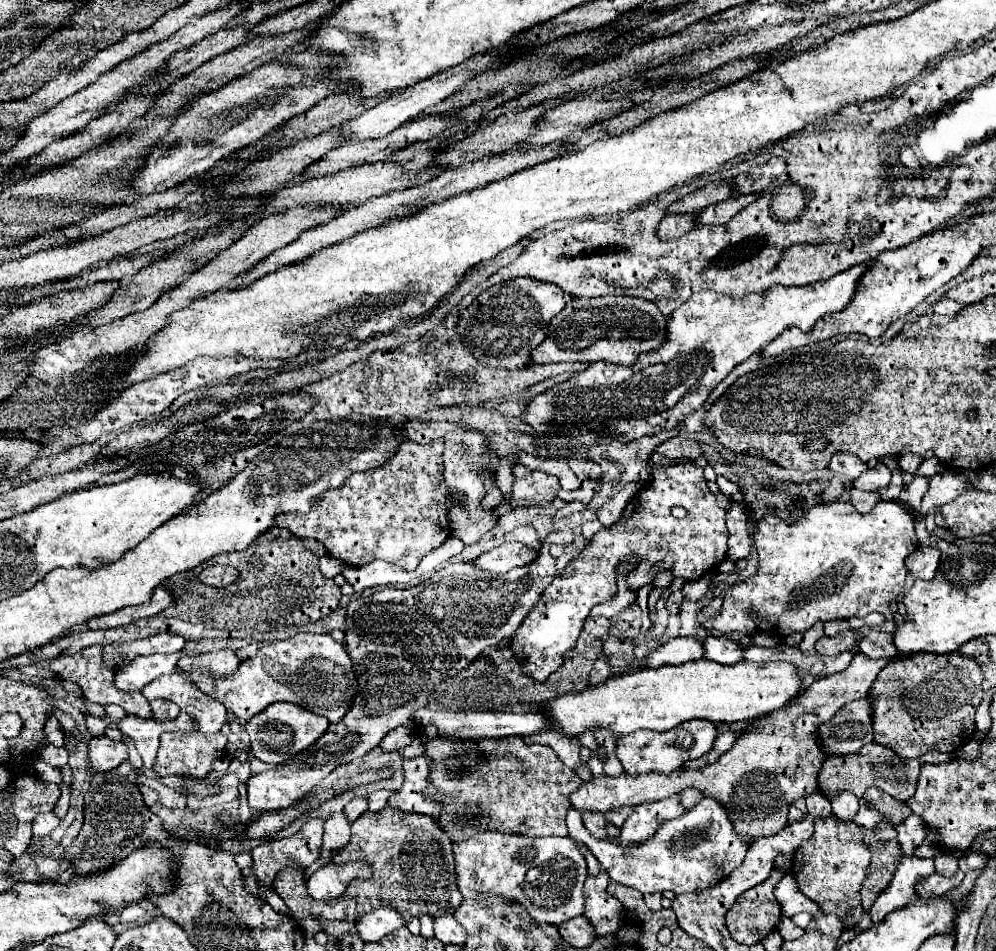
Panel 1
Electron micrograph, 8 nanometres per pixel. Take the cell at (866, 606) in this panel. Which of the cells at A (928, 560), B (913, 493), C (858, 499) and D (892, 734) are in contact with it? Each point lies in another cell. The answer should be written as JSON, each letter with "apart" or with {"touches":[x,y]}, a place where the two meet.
{"A":{"touches":[906,558]},"B":{"touches":[907,508]},"C":{"touches":[856,509]},"D":"apart"}

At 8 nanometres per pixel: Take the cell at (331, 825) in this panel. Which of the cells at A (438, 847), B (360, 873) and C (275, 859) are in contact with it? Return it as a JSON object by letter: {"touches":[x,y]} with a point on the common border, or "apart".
{"A":{"touches":[345,845]},"B":{"touches":[316,870]},"C":{"touches":[320,848]}}

